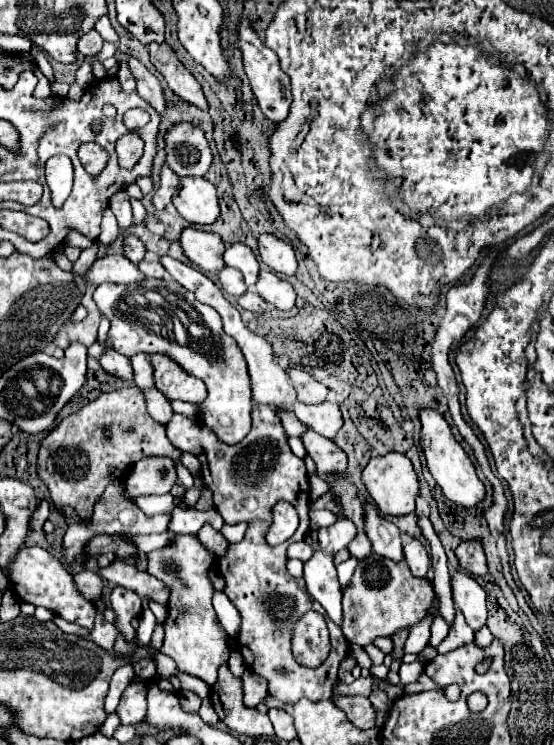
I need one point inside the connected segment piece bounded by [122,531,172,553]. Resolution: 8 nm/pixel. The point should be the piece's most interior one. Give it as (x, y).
(145, 543)

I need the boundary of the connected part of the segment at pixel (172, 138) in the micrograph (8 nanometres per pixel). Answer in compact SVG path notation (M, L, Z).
M190 123L174 125L166 135L170 169L180 177L206 177L212 165L212 151L202 129Z

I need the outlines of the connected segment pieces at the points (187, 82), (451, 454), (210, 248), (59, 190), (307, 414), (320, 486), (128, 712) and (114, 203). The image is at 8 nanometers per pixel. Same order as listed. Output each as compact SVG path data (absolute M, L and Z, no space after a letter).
M150 43L148 49L150 49L150 61L164 75L164 79L168 81L168 87L180 99L184 99L184 101L188 101L188 103L192 103L192 105L196 105L200 109L208 109L206 97L202 93L202 85L178 61L172 47L168 43Z
M420 409L420 423L422 423L422 431L420 431L420 445L424 449L424 457L428 463L428 471L430 475L436 479L436 483L442 487L444 495L464 507L474 507L484 499L484 485L482 481L476 477L476 469L472 465L472 461L468 459L468 455L464 453L464 449L460 447L460 443L454 439L452 429L448 425L448 421L444 419L444 415L440 415L434 409Z
M184 229L182 237L180 237L180 245L186 253L186 257L196 265L200 267L202 271L220 271L224 269L224 241L220 239L220 235L216 233L204 233L204 231L198 231L198 229Z
M56 155L46 163L46 181L52 189L54 205L60 207L66 201L66 197L70 195L72 177L74 177L74 169L72 169L72 161L68 157Z
M295 401L290 410L302 423L316 429L320 435L324 435L328 439L334 439L332 435L336 435L338 429L342 427L340 407L332 405L328 401L318 403L318 405L306 405L306 403Z
M310 475L310 497L318 499L324 491L328 491L328 485L322 479L318 479L316 475Z
M132 683L126 687L120 699L120 705L116 709L124 725L134 725L144 719L146 707L148 707L146 695L148 691L144 691L144 683Z
M120 191L112 197L110 201L110 209L114 211L116 219L118 219L118 227L120 231L126 231L132 225L132 209L130 209L130 197L126 191Z

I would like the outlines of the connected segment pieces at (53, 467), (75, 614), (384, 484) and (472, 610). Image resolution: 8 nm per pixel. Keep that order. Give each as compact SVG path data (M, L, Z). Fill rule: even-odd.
M138 387L118 389L112 393L102 393L48 431L40 445L36 471L48 487L60 517L64 517L64 507L72 507L78 517L88 519L104 489L110 483L126 481L126 473L132 463L144 455L162 455L178 461L182 451L172 447L166 437L166 427L148 415L144 395Z
M36 545L24 547L22 551L18 551L18 555L6 567L6 575L20 601L26 601L32 605L42 605L42 607L58 613L62 619L66 619L70 623L78 623L82 627L93 629L96 605L82 597L82 593L76 589L74 577L68 571L68 567L58 557L48 553L46 549L36 547Z
M388 453L384 457L372 457L362 471L362 483L382 515L396 517L396 515L408 515L414 511L414 501L418 495L418 477L412 469L410 459L406 459L404 455Z
M456 571L452 579L452 591L456 607L464 613L466 623L478 631L486 625L486 591L476 583L476 579L464 571Z

